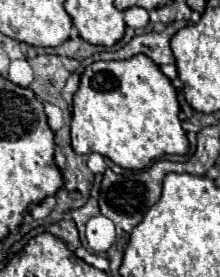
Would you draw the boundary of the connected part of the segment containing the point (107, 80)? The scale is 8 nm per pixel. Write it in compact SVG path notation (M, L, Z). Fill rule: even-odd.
M134 55L126 61L94 61L80 75L78 91L72 103L72 149L76 153L100 153L124 169L142 169L160 155L186 155L188 139L180 125L180 105L170 79L146 55Z

